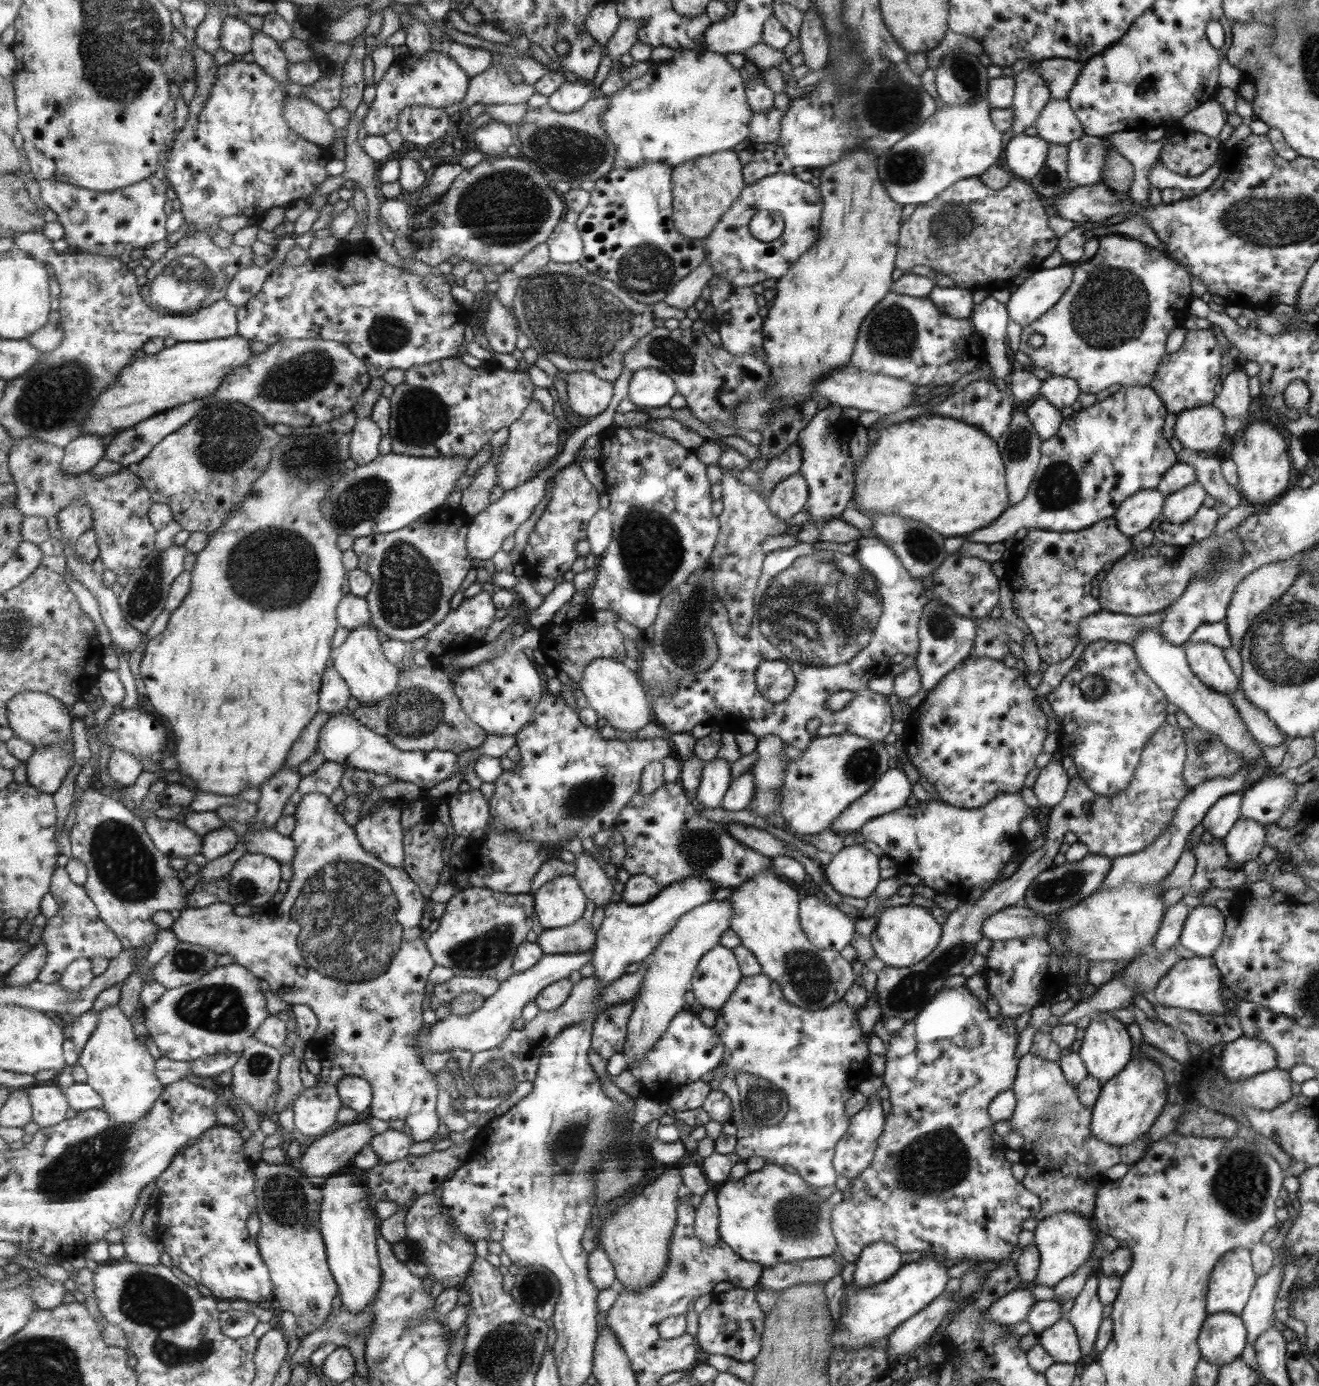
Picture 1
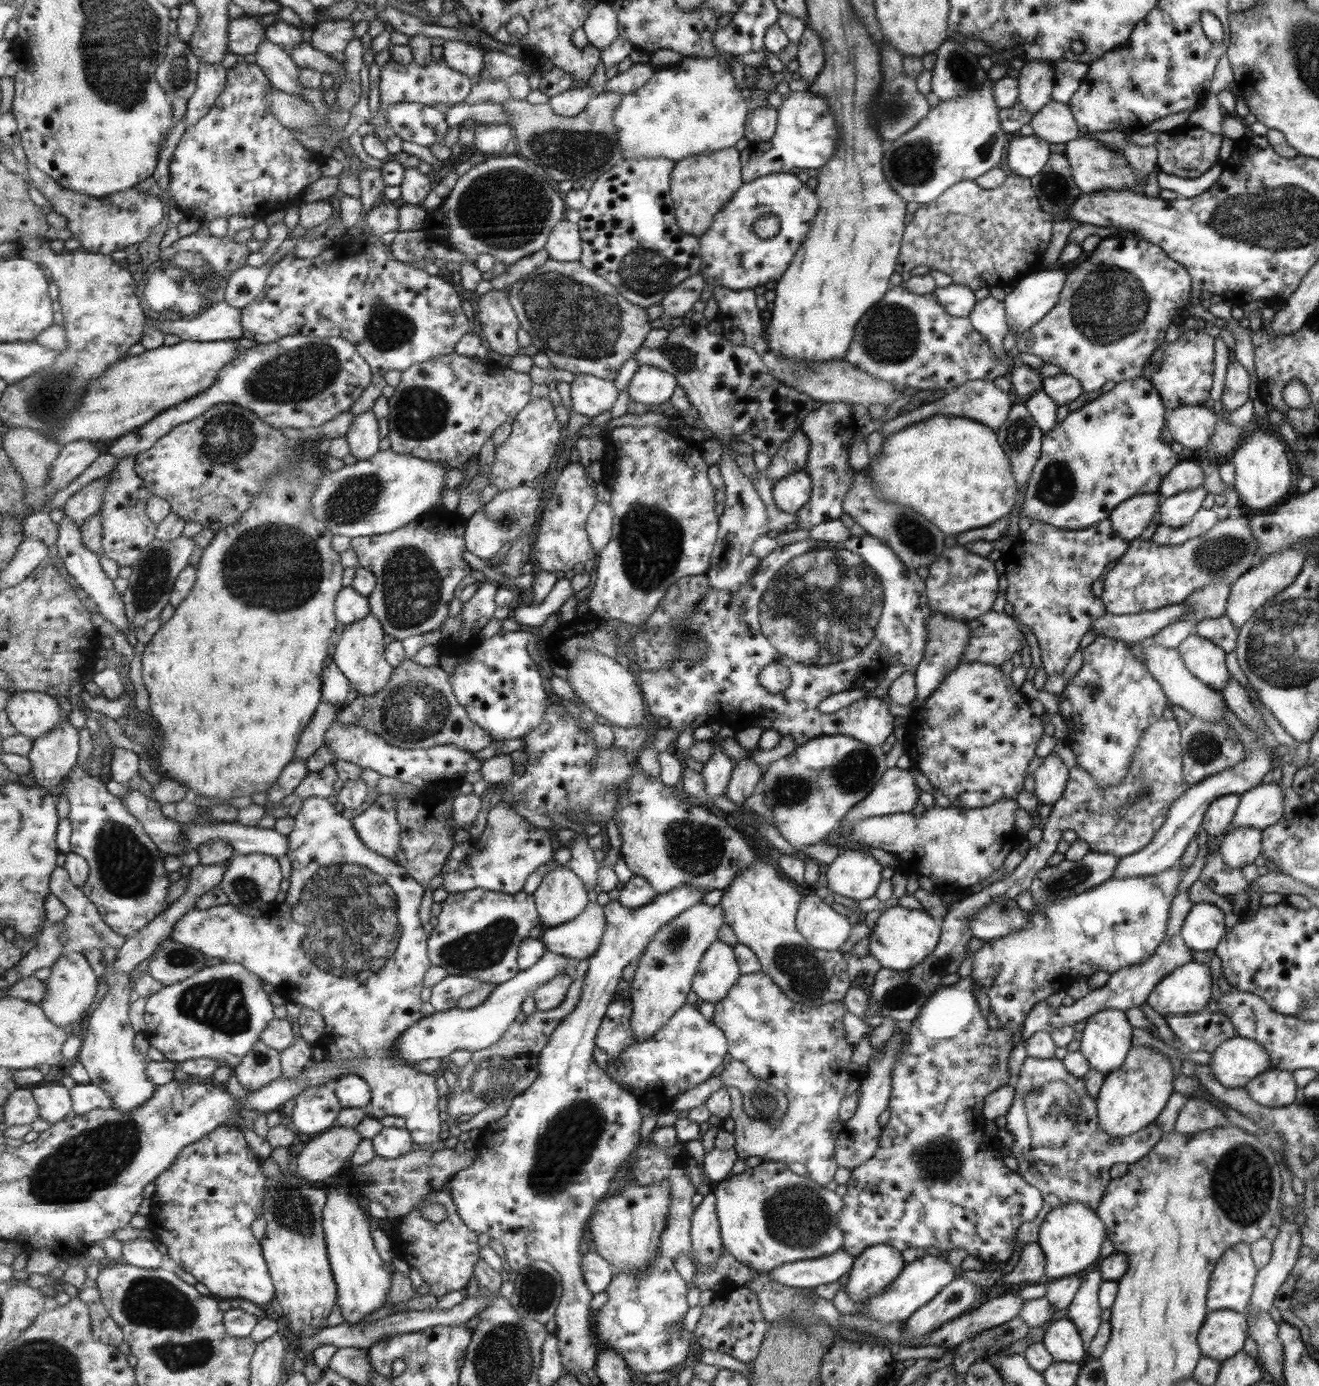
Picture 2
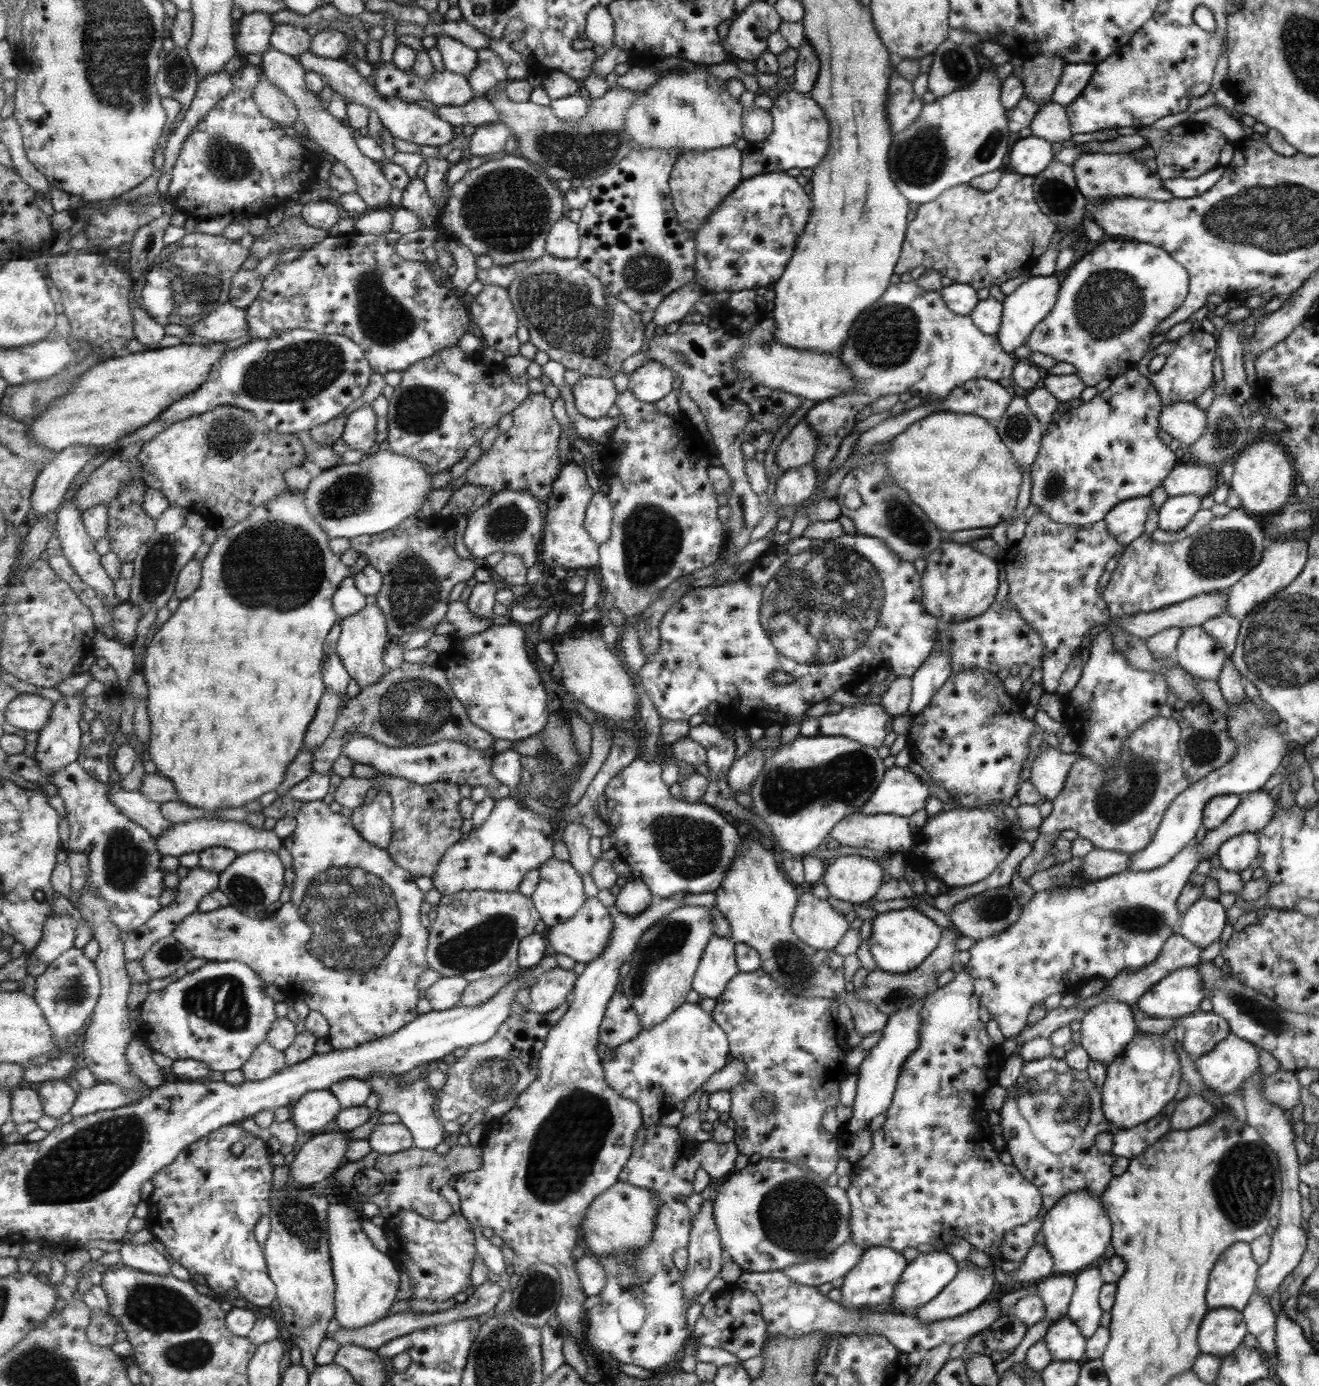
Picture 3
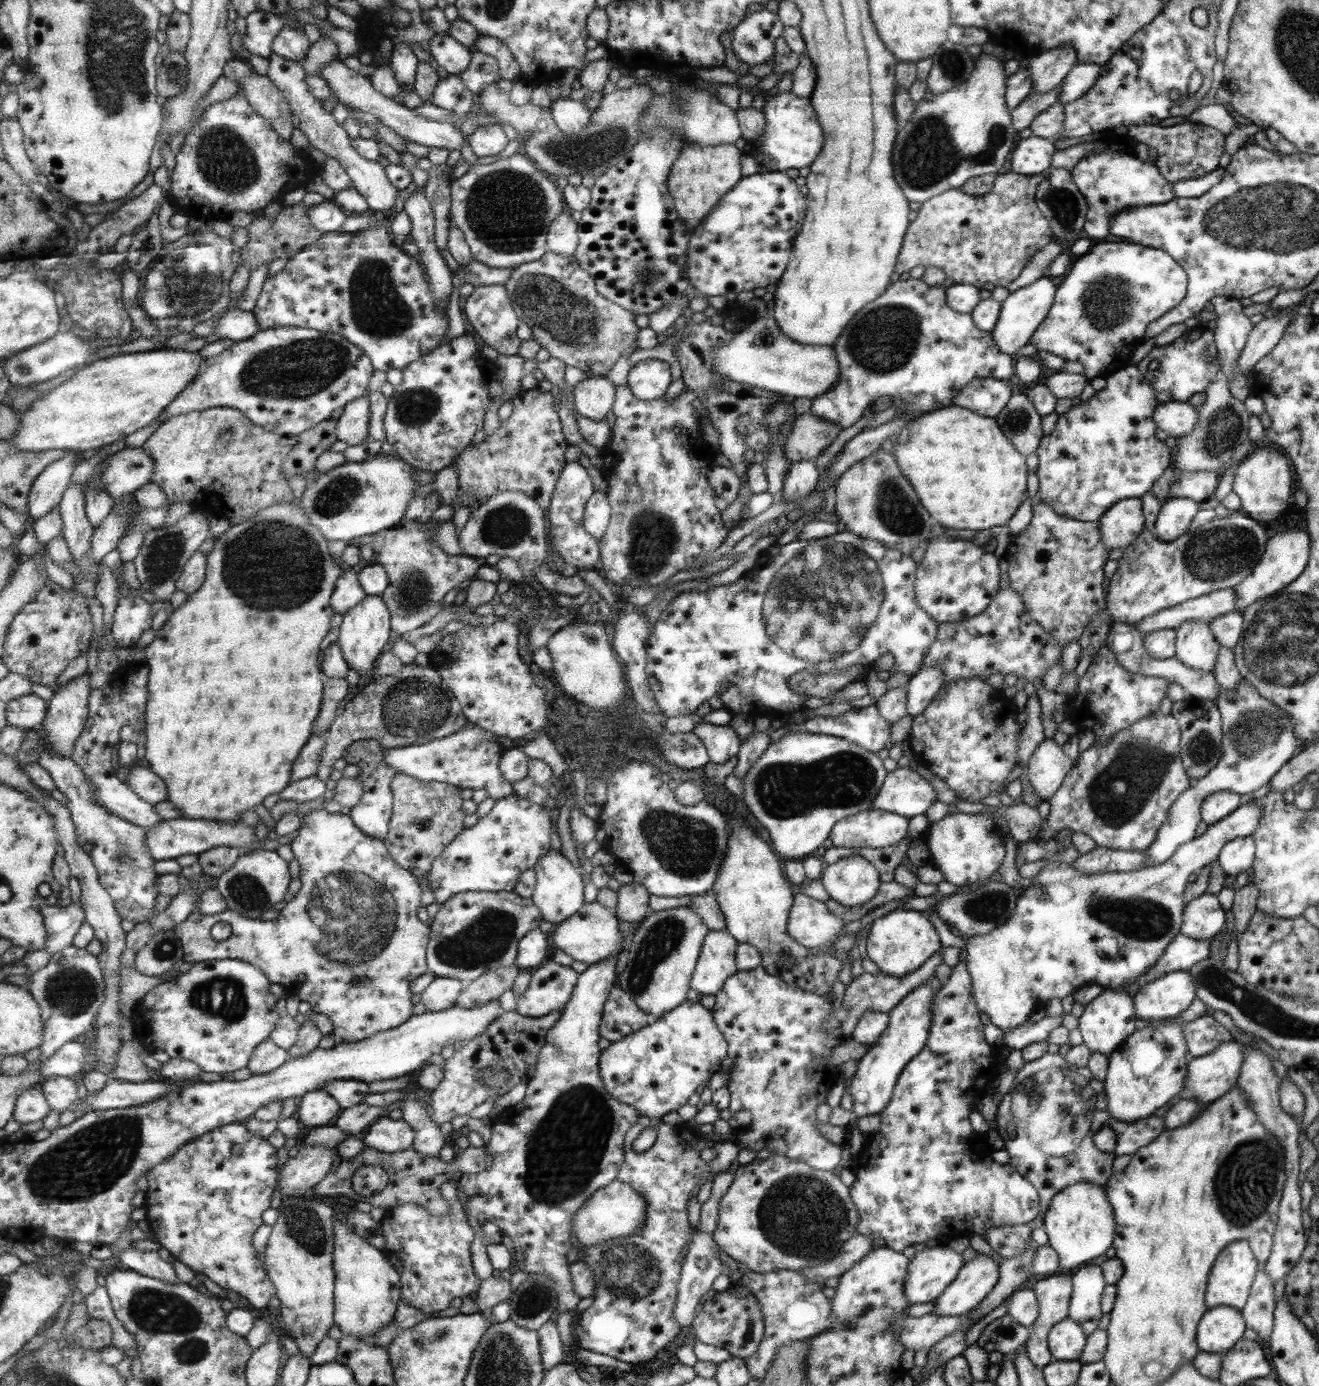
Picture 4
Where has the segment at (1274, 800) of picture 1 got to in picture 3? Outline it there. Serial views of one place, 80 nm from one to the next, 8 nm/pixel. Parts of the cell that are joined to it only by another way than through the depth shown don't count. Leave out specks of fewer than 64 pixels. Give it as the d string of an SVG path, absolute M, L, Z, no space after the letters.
M1261 788L1260 791L1247 793L1247 797L1238 802L1237 808L1222 825L1211 830L1207 829L1205 836L1199 843L1195 841L1192 846L1187 845L1183 847L1182 851L1171 858L1166 865L1160 866L1155 870L1123 870L1120 873L1107 876L1107 878L1092 880L1091 882L1086 882L1081 886L1063 886L1056 888L1049 893L1035 892L1027 904L1020 906L1020 916L1013 924L1011 924L1011 927L1007 927L1005 931L997 932L997 934L991 937L975 941L975 943L973 943L973 947L967 950L970 955L969 962L967 962L963 967L965 972L974 978L974 994L978 996L980 1006L987 1009L989 1017L995 1020L998 1024L998 1028L1002 1032L1004 1038L1016 1038L1016 1036L1025 1028L1025 1020L1027 1020L1029 1008L1033 1006L1033 1002L1041 1002L1041 1000L1043 1000L1045 996L1049 996L1049 994L1059 994L1060 996L1071 995L1083 986L1084 983L1087 983L1096 977L1103 978L1105 982L1109 982L1109 980L1113 981L1119 973L1127 972L1127 970L1130 972L1137 972L1137 970L1141 970L1145 968L1145 966L1149 966L1151 962L1154 962L1154 959L1162 952L1162 948L1165 945L1167 938L1173 935L1173 926L1180 915L1179 910L1177 909L1179 894L1181 894L1181 890L1188 882L1187 877L1197 866L1197 863L1202 860L1202 858L1210 858L1213 853L1217 853L1217 850L1222 846L1222 844L1231 837L1234 837L1237 833L1257 833L1263 827L1267 826L1267 823L1275 816L1275 809L1276 804L1274 803L1274 798L1270 795L1269 791L1264 791Z

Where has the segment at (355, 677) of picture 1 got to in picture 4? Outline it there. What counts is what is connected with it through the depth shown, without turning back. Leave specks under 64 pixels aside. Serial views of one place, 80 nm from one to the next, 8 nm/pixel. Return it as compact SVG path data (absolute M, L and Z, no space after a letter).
M367 596L367 600L361 602L353 610L343 616L340 626L338 644L343 649L345 660L351 670L355 670L360 677L371 678L376 672L378 660L385 653L385 646L391 638L391 611L383 601L383 596Z

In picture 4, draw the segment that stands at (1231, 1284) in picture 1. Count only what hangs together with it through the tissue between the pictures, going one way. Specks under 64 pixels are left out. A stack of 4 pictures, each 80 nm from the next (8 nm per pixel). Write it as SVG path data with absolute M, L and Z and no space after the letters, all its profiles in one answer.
M1237 1240L1230 1242L1226 1248L1218 1254L1218 1258L1214 1261L1214 1266L1210 1270L1209 1280L1207 1281L1207 1288L1205 1292L1205 1303L1207 1308L1215 1306L1231 1306L1235 1310L1241 1312L1247 1294L1250 1294L1252 1282L1259 1271L1259 1262L1251 1254L1249 1250L1249 1242L1247 1240Z

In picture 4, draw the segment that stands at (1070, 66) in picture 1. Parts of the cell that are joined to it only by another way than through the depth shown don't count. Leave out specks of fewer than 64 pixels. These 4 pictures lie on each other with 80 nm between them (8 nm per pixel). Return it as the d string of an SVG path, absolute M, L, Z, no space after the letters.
M1075 63L1063 77L1058 90L1058 102L1065 106L1082 97L1098 78L1101 66L1091 63Z

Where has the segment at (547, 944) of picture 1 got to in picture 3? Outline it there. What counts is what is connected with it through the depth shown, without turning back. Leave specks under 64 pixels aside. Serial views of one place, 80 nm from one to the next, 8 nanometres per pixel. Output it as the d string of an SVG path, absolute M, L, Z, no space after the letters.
M589 897L586 905L570 921L546 930L550 952L573 958L577 963L589 963L601 958L611 944L611 934L614 933L614 918L611 909L599 900L599 897Z

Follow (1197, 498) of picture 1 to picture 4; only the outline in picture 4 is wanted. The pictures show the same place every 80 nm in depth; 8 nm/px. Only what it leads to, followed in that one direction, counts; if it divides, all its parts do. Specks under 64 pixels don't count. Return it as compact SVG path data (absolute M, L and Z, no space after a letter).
M1169 498L1160 505L1153 536L1163 542L1175 540L1187 533L1198 513L1197 503L1189 498Z

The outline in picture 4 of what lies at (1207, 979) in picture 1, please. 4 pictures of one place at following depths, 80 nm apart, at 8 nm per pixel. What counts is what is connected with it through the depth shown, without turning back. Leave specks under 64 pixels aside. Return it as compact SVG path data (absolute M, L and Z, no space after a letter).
M1174 971L1155 979L1132 996L1139 1022L1166 1020L1187 1010L1195 999L1195 986L1187 971Z

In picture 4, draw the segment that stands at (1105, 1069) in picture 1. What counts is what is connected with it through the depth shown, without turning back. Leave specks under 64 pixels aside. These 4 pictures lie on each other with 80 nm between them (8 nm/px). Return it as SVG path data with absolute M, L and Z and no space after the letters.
M1105 989L1083 1008L1083 1014L1078 1017L1078 1029L1083 1045L1090 1051L1103 1056L1114 1053L1126 1042L1126 1038L1139 1029L1140 1022L1135 1016L1134 1000L1131 995L1122 991Z

